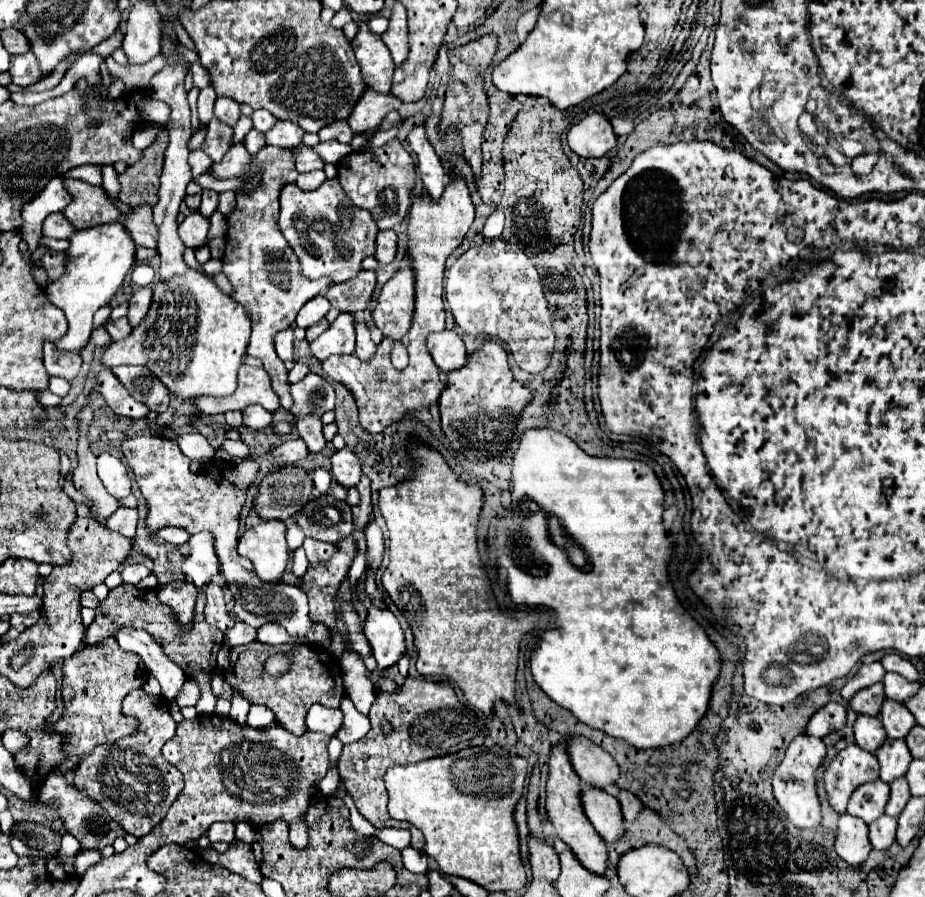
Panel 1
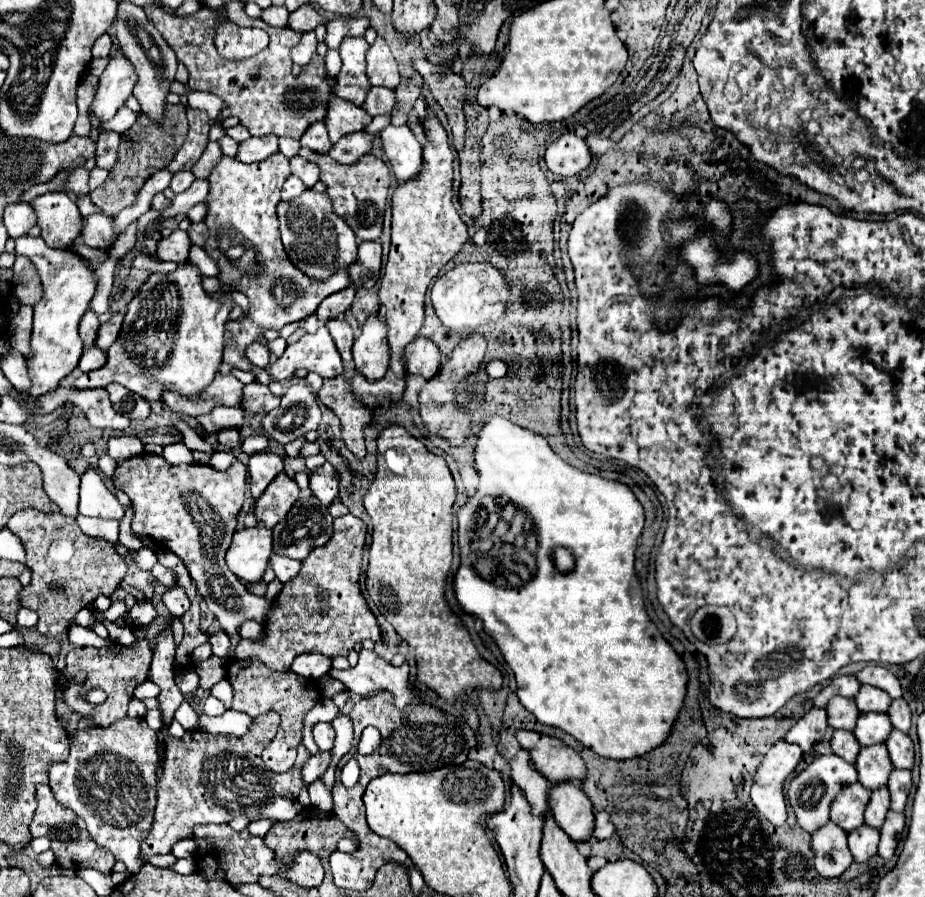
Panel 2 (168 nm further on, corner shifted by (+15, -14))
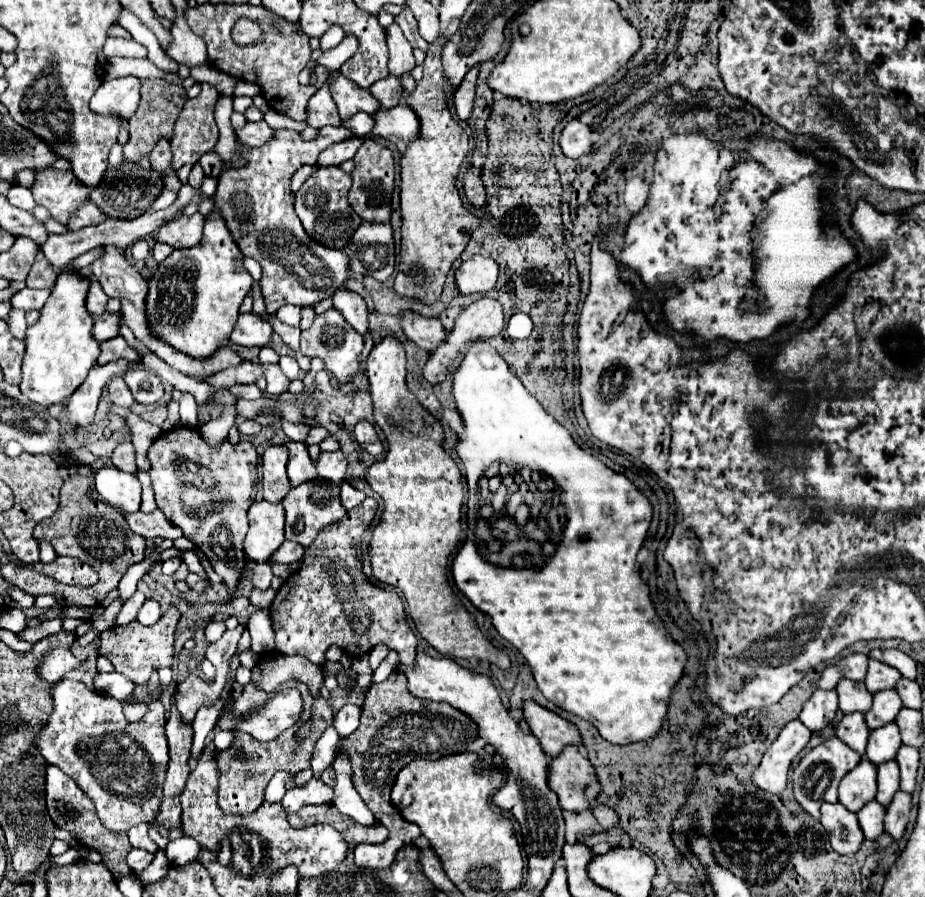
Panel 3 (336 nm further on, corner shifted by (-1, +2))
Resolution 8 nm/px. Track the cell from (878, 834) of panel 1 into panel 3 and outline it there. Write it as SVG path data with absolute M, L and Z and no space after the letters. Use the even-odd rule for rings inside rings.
M876 800L868 802L856 816L868 840L876 840L880 834L884 834L884 806L880 806Z

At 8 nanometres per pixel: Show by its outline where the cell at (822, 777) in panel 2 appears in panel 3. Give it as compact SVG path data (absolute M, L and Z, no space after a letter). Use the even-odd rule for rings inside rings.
M832 736L830 740L812 748L800 760L800 764L794 770L794 780L792 780L794 796L812 818L816 818L816 820L820 818L820 804L822 802L838 802L838 784L844 778L844 774L848 774L852 768L856 768L860 758L862 756L858 752L854 752L852 748L848 748L848 744L844 744L840 738Z

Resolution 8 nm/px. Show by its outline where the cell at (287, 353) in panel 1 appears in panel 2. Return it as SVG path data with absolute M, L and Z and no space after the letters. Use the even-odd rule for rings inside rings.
M254 342L254 344L248 344L248 346L246 346L246 358L248 358L254 366L266 368L266 366L268 366L270 352L268 352L268 348L266 348L262 342Z

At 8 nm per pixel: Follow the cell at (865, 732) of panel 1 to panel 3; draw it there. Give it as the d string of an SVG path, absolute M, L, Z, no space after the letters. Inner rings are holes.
M862 712L846 714L836 728L836 736L842 742L846 742L850 748L854 748L856 752L864 754L866 742L868 742L868 736L870 736L870 728L864 720L864 714Z

